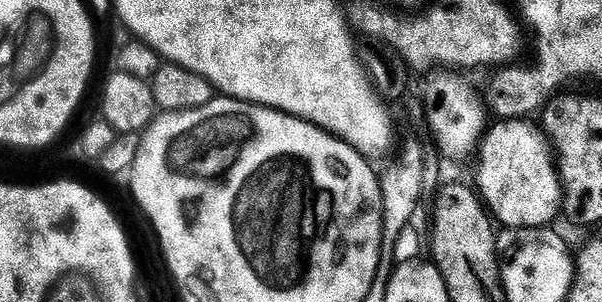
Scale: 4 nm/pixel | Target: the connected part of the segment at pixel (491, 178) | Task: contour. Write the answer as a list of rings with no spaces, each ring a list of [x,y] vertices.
[[[500,119],[485,132],[478,155],[480,161],[479,196],[490,210],[491,216],[508,229],[538,229],[553,224],[552,220],[562,209],[564,191],[562,177],[558,172],[558,161],[553,146],[539,124],[531,125],[528,119]]]

